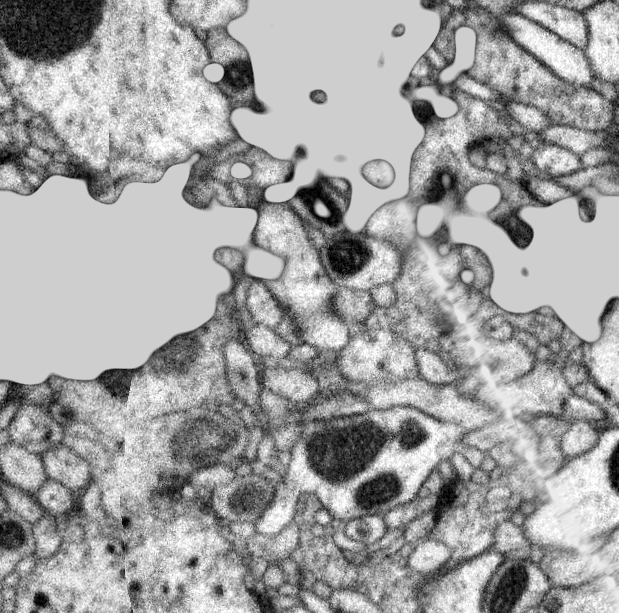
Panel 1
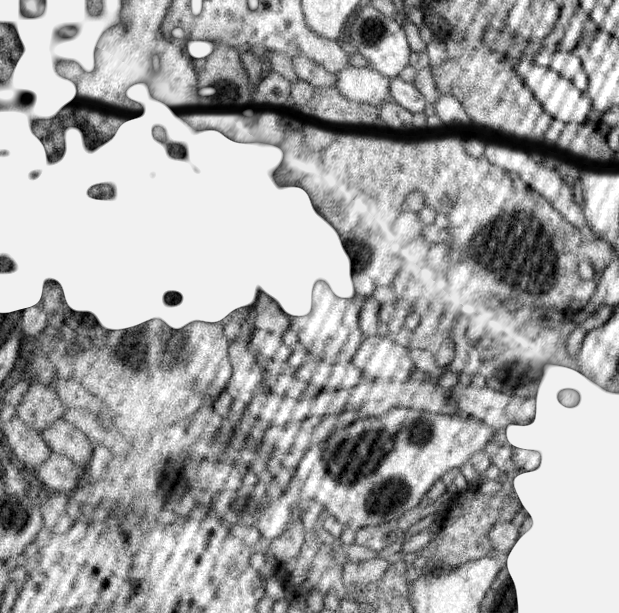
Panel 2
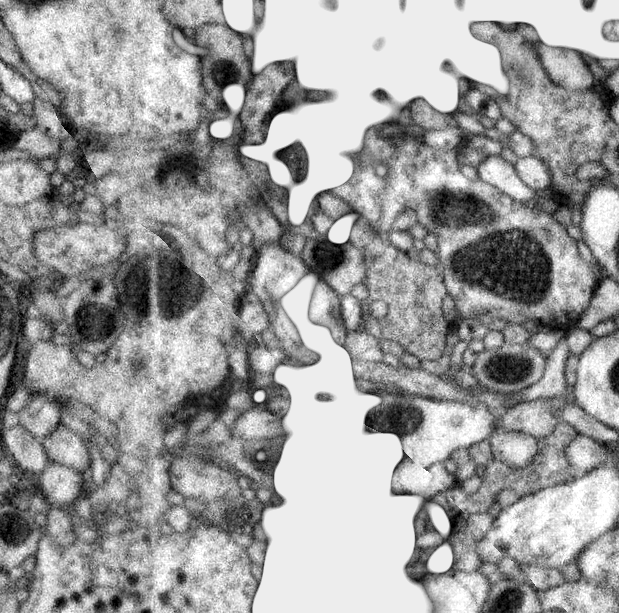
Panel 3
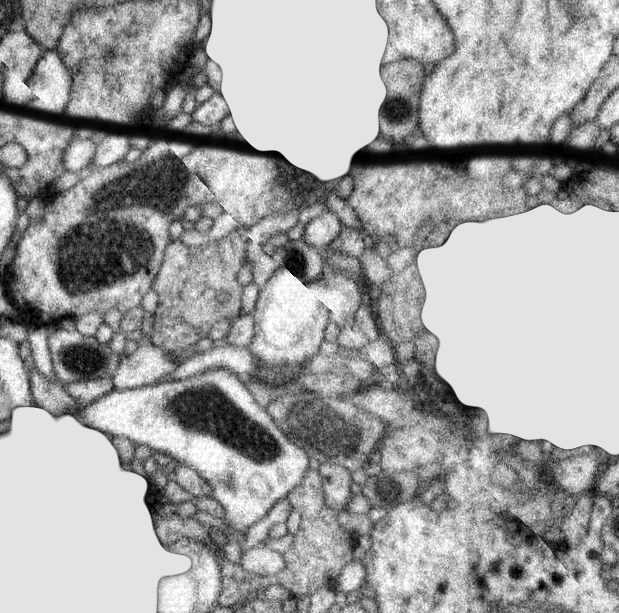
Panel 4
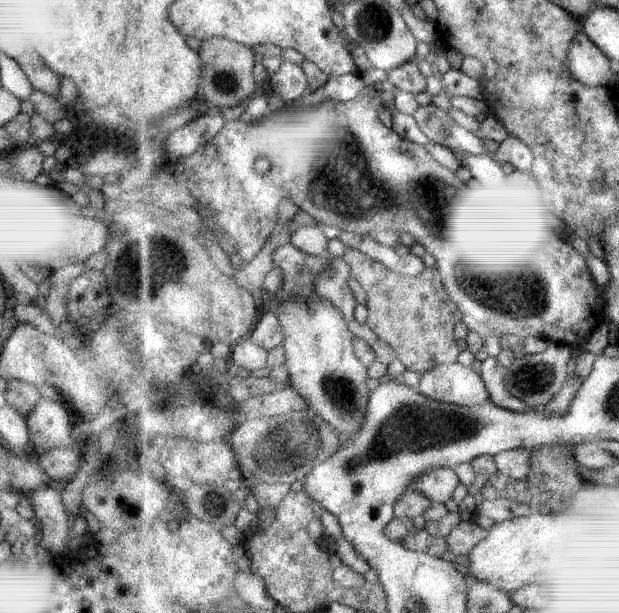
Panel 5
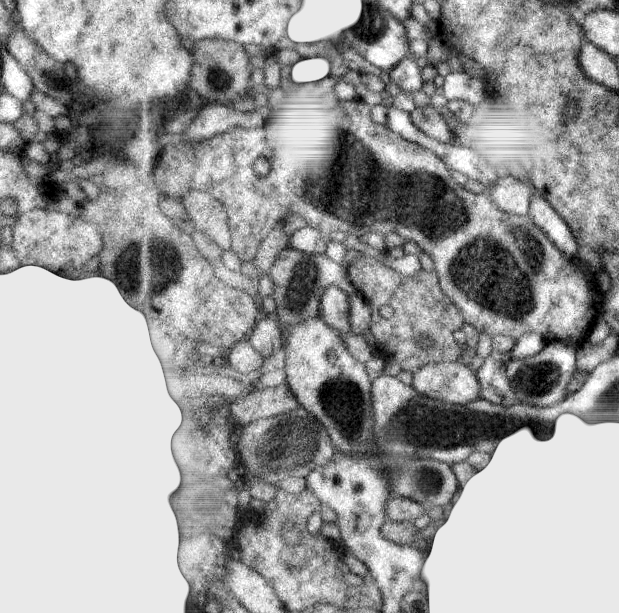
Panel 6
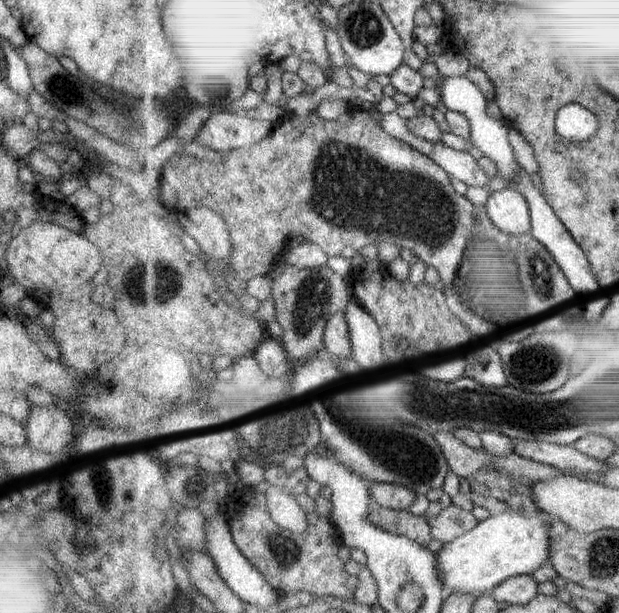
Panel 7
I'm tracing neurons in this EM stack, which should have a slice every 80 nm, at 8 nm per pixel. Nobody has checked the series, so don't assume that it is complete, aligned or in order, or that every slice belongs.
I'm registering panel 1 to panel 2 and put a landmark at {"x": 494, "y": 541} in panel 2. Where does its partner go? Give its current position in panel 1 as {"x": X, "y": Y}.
{"x": 488, "y": 537}

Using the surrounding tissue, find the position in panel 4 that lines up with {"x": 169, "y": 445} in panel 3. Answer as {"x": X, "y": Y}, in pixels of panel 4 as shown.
{"x": 470, "y": 439}

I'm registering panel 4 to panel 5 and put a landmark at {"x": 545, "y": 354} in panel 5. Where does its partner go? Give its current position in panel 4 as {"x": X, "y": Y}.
{"x": 64, "y": 335}

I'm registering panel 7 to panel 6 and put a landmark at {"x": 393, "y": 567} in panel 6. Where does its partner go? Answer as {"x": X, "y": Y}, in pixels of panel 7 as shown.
{"x": 388, "y": 553}

